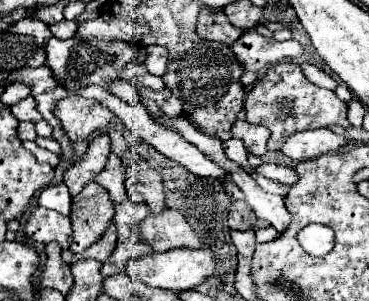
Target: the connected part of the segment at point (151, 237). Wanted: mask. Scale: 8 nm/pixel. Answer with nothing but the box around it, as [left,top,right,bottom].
[138,209,208,253]

